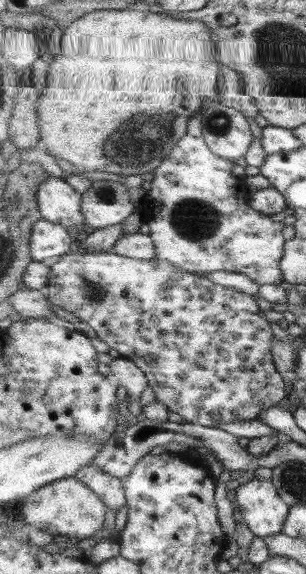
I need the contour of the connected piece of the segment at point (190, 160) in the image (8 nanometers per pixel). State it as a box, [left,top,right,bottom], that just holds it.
[142,112,287,285]

